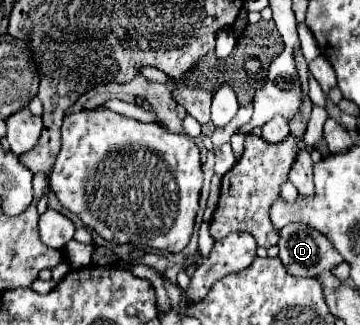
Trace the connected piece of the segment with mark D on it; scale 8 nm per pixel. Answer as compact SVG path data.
M306 223L282 227L278 249L286 269L298 277L316 277L318 271L334 269L344 261L334 245Z

